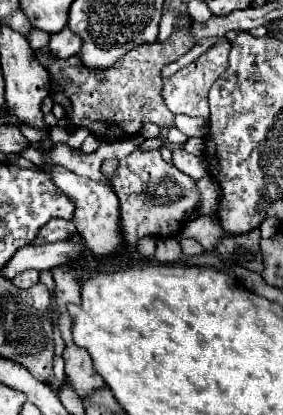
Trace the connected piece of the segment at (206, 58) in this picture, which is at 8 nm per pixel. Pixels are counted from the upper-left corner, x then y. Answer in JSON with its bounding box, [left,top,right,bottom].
[162,38,232,118]

